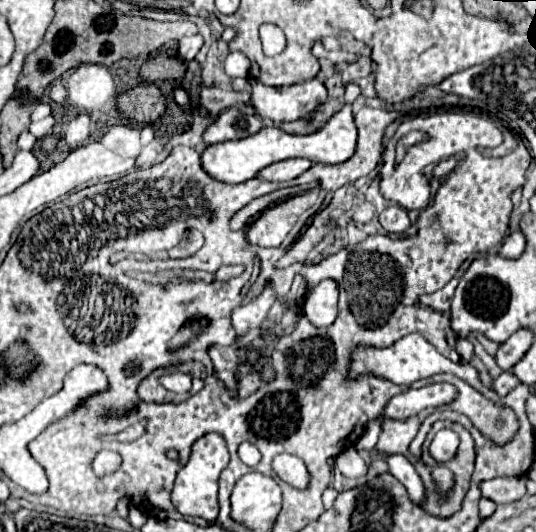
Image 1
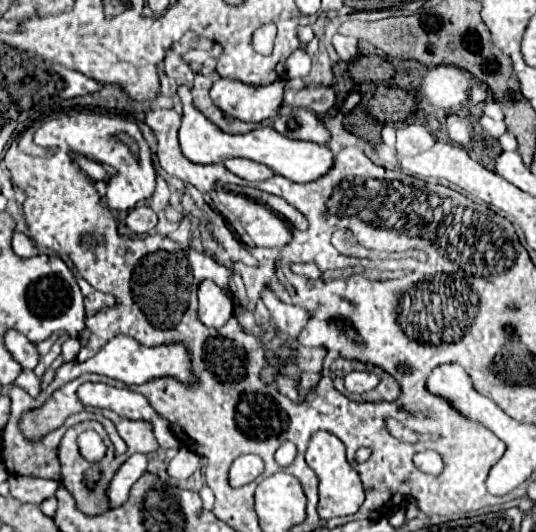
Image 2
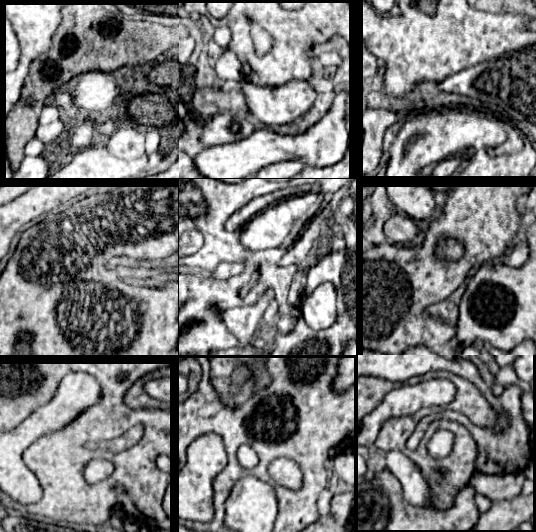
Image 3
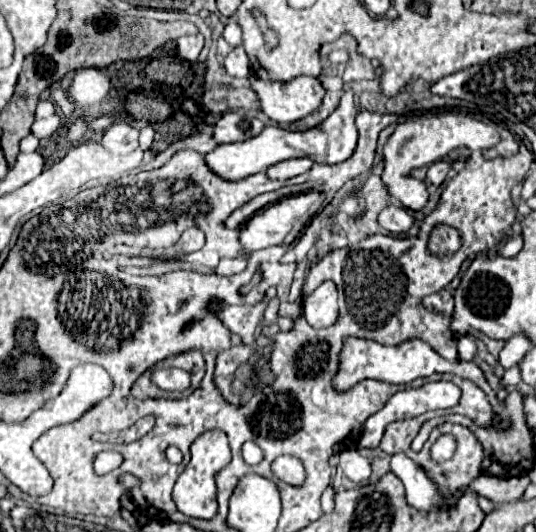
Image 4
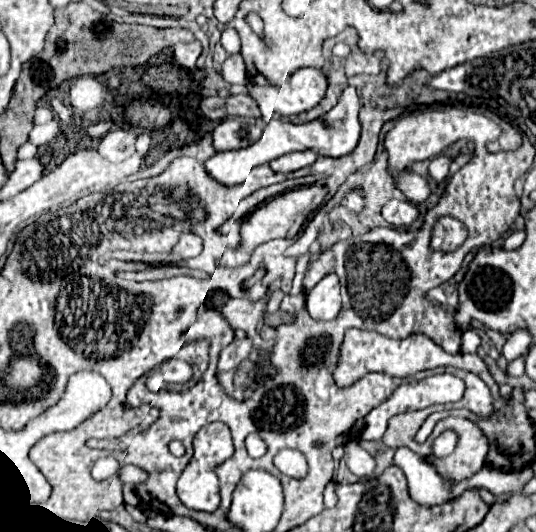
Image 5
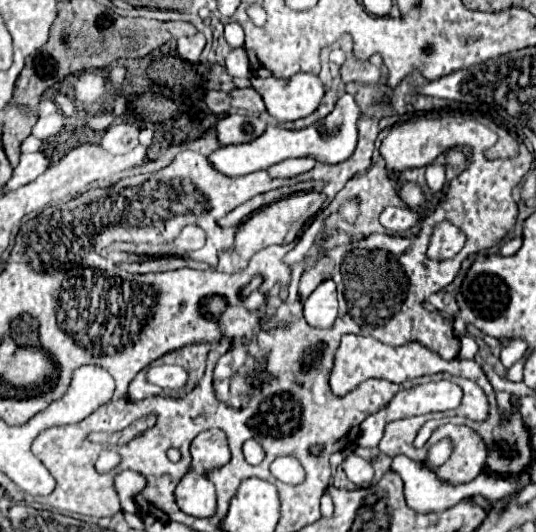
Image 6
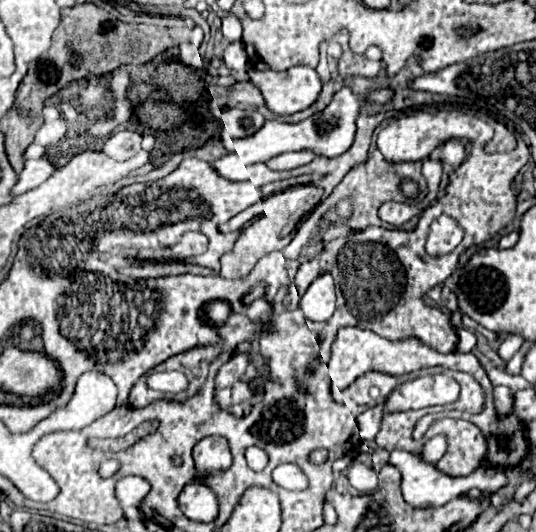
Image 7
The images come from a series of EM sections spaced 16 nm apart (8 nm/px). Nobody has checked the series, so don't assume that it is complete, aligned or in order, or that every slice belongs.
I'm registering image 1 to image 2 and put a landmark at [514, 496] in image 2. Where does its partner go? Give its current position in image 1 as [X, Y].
[21, 496]

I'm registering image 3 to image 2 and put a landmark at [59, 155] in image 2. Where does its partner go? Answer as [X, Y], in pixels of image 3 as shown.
[481, 153]

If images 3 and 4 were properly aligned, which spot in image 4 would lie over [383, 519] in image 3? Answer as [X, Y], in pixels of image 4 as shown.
[387, 522]

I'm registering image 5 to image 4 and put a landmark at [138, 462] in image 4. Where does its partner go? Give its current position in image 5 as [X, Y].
[141, 455]

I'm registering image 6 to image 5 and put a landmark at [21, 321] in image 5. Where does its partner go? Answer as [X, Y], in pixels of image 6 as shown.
[24, 314]

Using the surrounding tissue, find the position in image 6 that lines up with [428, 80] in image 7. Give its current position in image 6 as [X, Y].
[431, 86]

